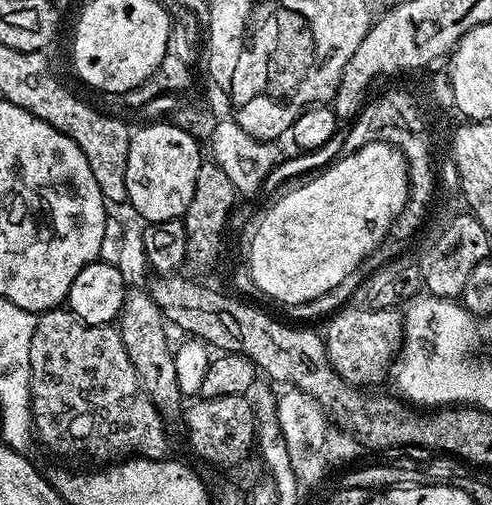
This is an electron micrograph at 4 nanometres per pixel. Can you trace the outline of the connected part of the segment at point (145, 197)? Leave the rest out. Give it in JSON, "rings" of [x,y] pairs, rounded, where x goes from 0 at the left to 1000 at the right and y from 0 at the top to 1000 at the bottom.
{"rings":[[[350,240],[309,244],[268,259],[256,319],[256,382],[264,410],[293,432],[295,444],[374,428],[386,390],[394,390],[394,358],[402,358],[411,321],[407,291],[396,271],[358,251]]]}

